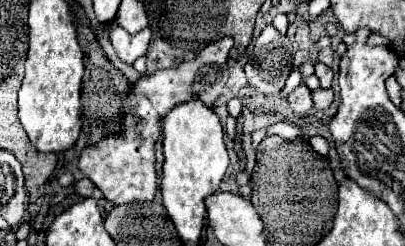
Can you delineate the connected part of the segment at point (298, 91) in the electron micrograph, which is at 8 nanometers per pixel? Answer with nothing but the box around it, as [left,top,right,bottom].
[287,86,313,118]

